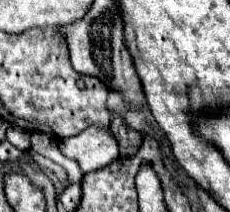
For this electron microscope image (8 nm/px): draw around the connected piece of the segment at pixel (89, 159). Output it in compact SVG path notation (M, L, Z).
M91 127L75 137L63 137L57 141L57 145L65 157L79 163L83 173L91 173L105 165L111 165L115 157L119 157L117 141L107 129L99 127Z

